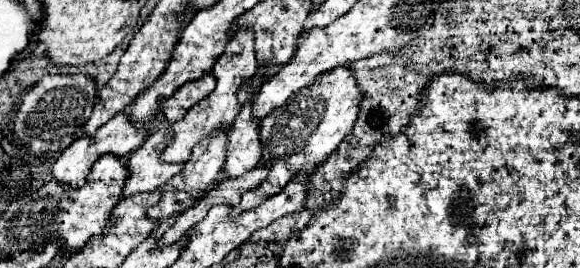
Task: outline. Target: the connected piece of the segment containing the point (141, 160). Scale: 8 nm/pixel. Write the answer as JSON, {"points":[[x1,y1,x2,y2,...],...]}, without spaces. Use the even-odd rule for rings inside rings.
{"points":[[163,127,155,133,151,133,145,143,129,155,127,159,127,181,123,185,121,197,133,197,141,191,155,191,167,183,175,173,181,171,181,165,175,163,163,163,159,159,165,143,169,137,169,127]]}

